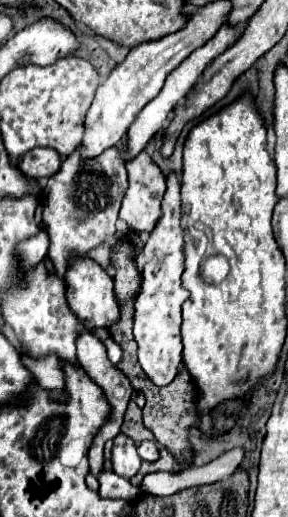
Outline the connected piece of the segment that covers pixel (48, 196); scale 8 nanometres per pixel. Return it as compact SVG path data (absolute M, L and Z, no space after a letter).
M80 148L74 150L62 168L48 178L42 202L44 202L44 230L50 236L52 262L58 276L64 278L68 256L86 256L92 248L108 242L116 234L116 220L122 198L128 190L128 174L124 168L124 158L120 158L120 148L108 148L104 154L92 160L80 160Z

